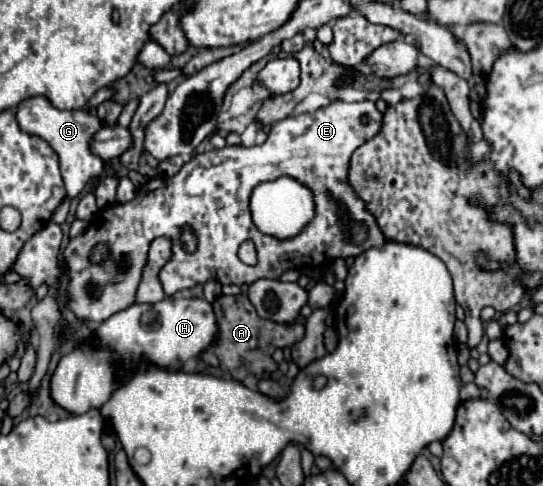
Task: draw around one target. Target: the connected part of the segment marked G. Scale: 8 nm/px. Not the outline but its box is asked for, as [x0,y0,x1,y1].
[16,97,104,199]

